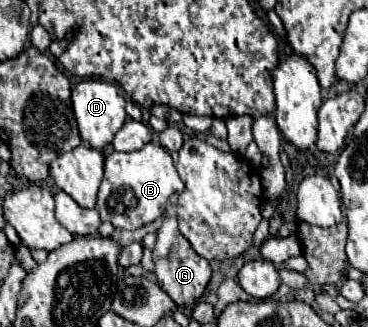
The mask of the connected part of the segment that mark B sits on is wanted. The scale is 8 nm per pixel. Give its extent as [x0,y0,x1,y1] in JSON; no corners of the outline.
[95,142,183,230]

